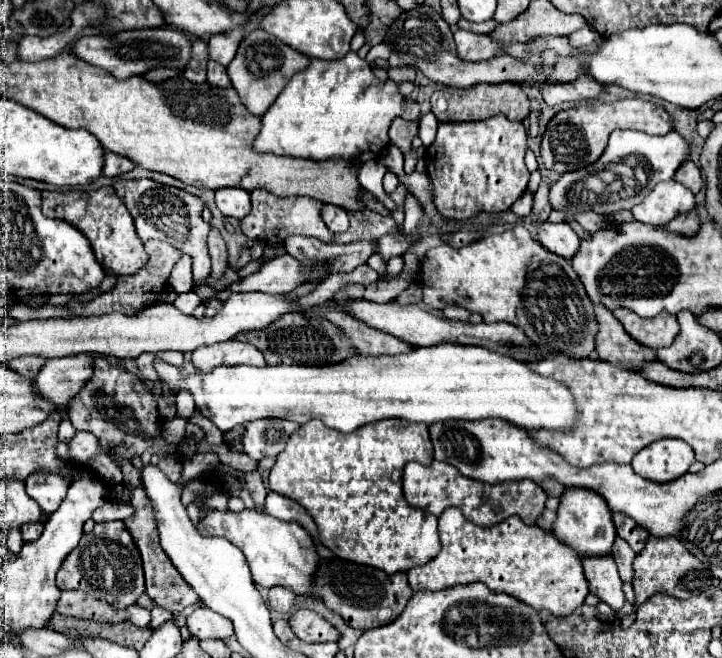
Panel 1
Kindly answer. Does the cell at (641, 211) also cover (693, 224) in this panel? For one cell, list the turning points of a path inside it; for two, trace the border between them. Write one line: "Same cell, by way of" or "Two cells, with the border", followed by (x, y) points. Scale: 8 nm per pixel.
Two cells, with the border (665, 227), (665, 225), (668, 224), (668, 222), (671, 222), (673, 219), (675, 219), (676, 216), (679, 216), (683, 213), (691, 212), (696, 207)

